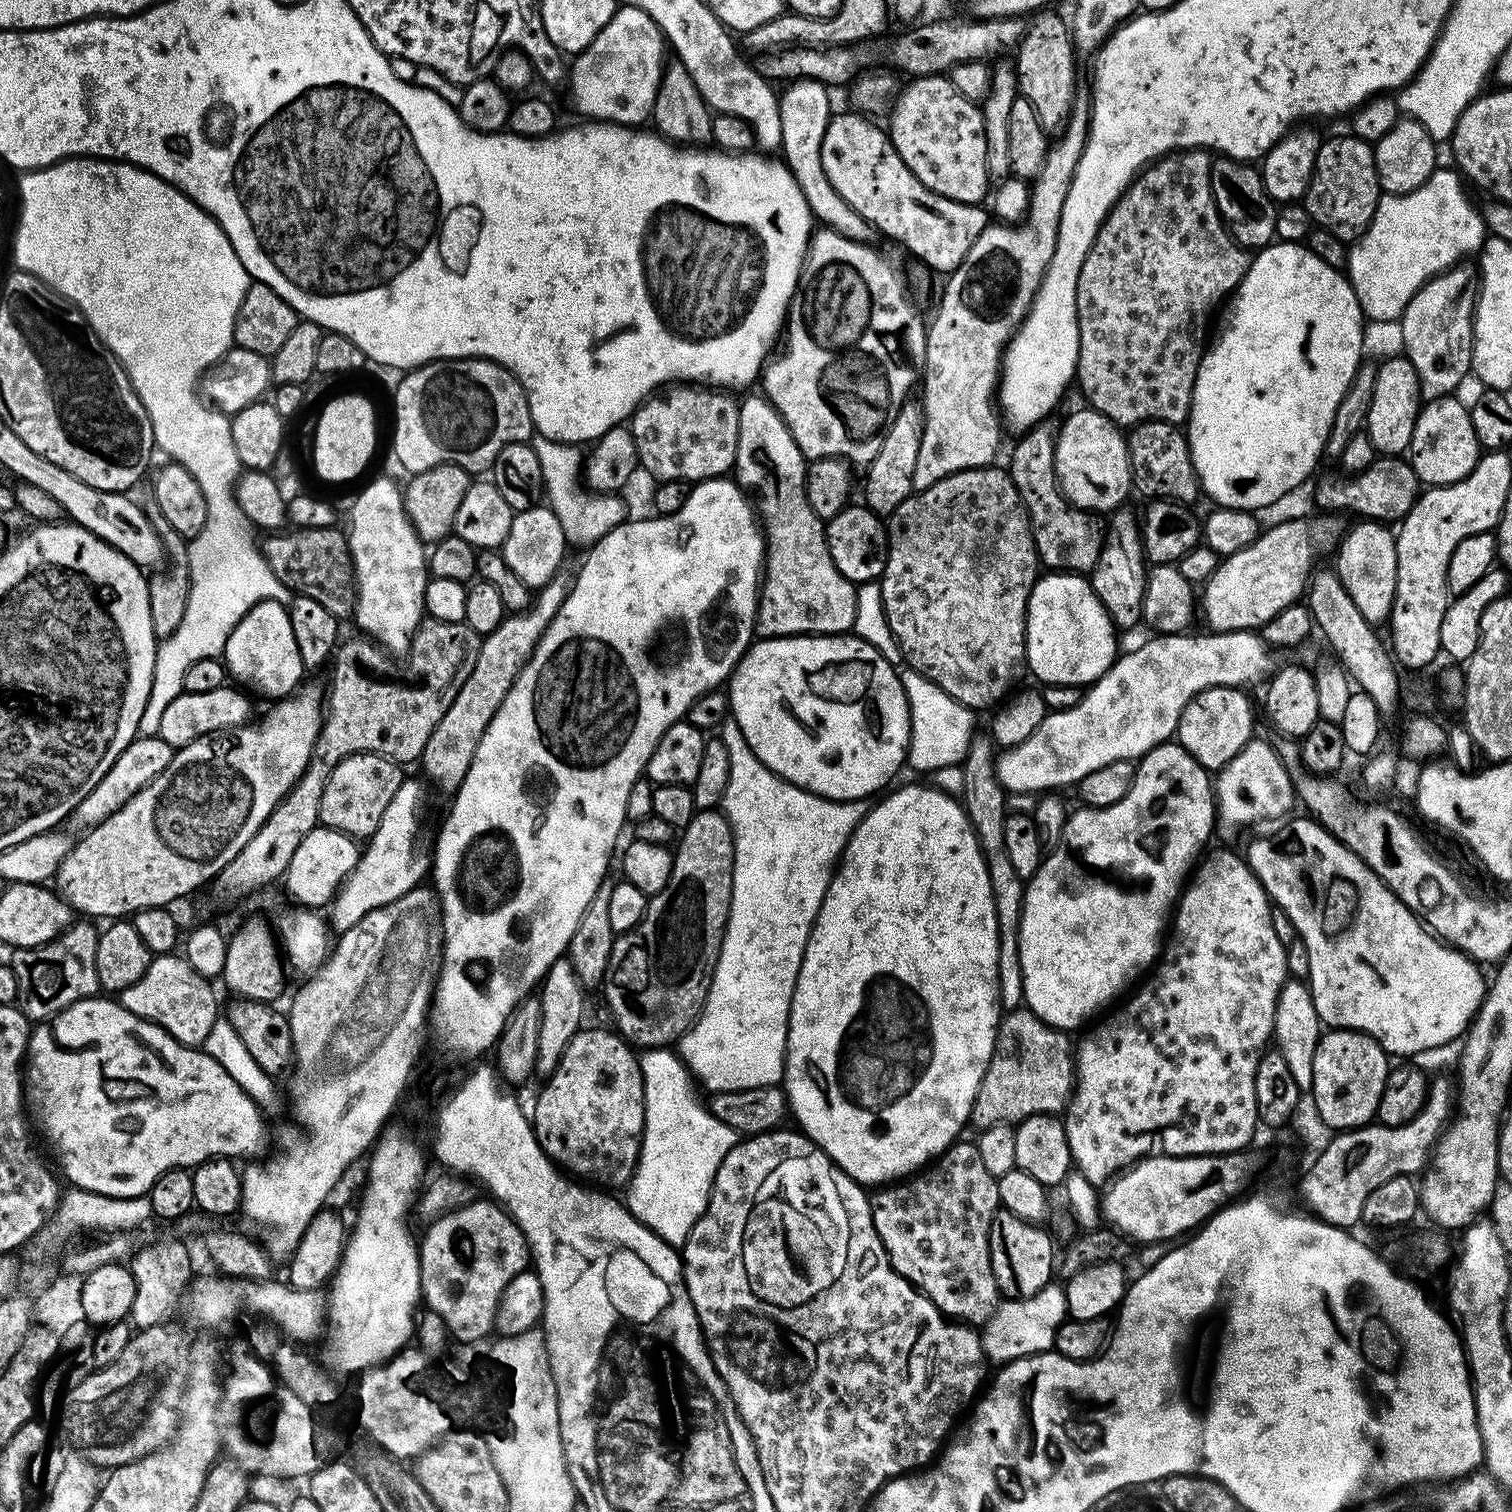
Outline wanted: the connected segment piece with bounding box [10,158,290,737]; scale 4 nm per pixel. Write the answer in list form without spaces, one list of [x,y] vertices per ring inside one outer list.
[[[69,158],[62,162],[61,168],[56,168],[53,172],[30,176],[24,180],[24,187],[27,209],[24,211],[24,216],[15,225],[14,233],[19,237],[19,244],[17,244],[17,251],[11,253],[10,256],[19,257],[20,264],[24,265],[24,270],[29,268],[32,272],[44,275],[44,280],[52,281],[52,284],[63,289],[68,293],[68,296],[83,305],[84,311],[88,312],[88,316],[91,316],[92,323],[99,329],[101,336],[104,336],[104,340],[107,340],[108,344],[116,349],[120,364],[126,370],[132,388],[138,394],[142,406],[146,406],[146,414],[150,418],[154,430],[156,448],[159,451],[164,451],[168,458],[185,468],[196,479],[198,486],[202,486],[202,494],[206,498],[208,521],[202,531],[188,544],[188,577],[192,580],[192,587],[188,590],[186,614],[183,615],[181,624],[176,631],[156,649],[156,672],[152,675],[151,696],[148,699],[148,705],[142,712],[142,718],[139,720],[137,735],[139,737],[155,737],[160,731],[161,718],[165,713],[166,706],[184,691],[185,676],[189,668],[197,661],[221,657],[231,632],[256,604],[263,600],[284,602],[290,596],[285,585],[278,582],[278,578],[274,577],[274,572],[265,564],[261,549],[258,547],[258,540],[252,537],[253,529],[249,525],[246,514],[236,503],[234,485],[241,475],[242,465],[238,458],[238,450],[234,450],[231,419],[205,403],[198,391],[198,381],[204,373],[216,361],[221,360],[229,348],[233,347],[232,331],[236,325],[236,315],[244,301],[250,277],[248,271],[242,266],[238,254],[234,254],[234,246],[228,241],[226,234],[220,228],[220,223],[214,217],[200,209],[190,197],[178,191],[175,186],[160,180],[153,172],[146,172],[143,168],[136,167],[135,164],[99,158]]]

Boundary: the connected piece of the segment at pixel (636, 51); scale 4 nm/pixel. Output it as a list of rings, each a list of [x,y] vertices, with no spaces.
[[[621,7],[610,18],[610,22],[590,42],[590,46],[575,57],[576,60],[570,64],[570,75],[566,84],[572,89],[568,96],[572,99],[572,104],[576,107],[576,112],[580,116],[588,116],[592,122],[607,122],[609,124],[619,124],[621,126],[640,126],[652,115],[652,108],[656,105],[656,95],[660,89],[660,81],[664,79],[664,69],[666,67],[666,41],[660,33],[660,27],[655,24],[654,19],[642,9]]]

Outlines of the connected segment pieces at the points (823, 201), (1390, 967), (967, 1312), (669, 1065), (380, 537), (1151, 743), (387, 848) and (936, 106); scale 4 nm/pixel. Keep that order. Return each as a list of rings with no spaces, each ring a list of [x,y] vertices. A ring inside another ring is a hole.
[[[799,80],[791,83],[779,99],[780,121],[782,122],[783,138],[782,153],[788,167],[794,173],[800,189],[803,191],[807,204],[817,221],[824,221],[827,227],[850,237],[860,243],[871,241],[874,236],[872,225],[868,224],[858,213],[844,201],[836,190],[829,184],[825,171],[822,170],[821,146],[825,138],[827,126],[832,117],[827,87],[816,80]]]
[[[1305,818],[1296,828],[1296,836],[1300,839],[1300,845],[1293,852],[1279,852],[1276,848],[1271,848],[1269,841],[1264,838],[1256,838],[1252,841],[1246,851],[1246,860],[1253,872],[1260,880],[1261,886],[1268,894],[1268,899],[1279,911],[1286,914],[1286,918],[1290,918],[1290,922],[1294,926],[1297,937],[1305,943],[1306,953],[1309,954],[1309,972],[1306,977],[1307,983],[1312,990],[1312,1001],[1318,1010],[1321,1021],[1329,1029],[1347,1030],[1350,1032],[1363,1032],[1366,1036],[1380,1043],[1381,1048],[1385,1052],[1396,1056],[1416,1056],[1419,1052],[1432,1052],[1432,1060],[1436,1064],[1448,1064],[1457,1059],[1457,1049],[1444,1048],[1447,1044],[1452,1044],[1456,1039],[1459,1041],[1461,1037],[1467,1033],[1475,1015],[1480,1011],[1480,1003],[1484,1001],[1484,993],[1486,991],[1486,980],[1484,984],[1484,976],[1479,972],[1477,963],[1466,955],[1464,952],[1449,946],[1429,931],[1424,924],[1421,923],[1419,917],[1413,914],[1380,880],[1379,877],[1372,872],[1370,866],[1355,855],[1343,844],[1327,832],[1320,823],[1315,822],[1311,818]]]
[[[957,1142],[947,1148],[935,1163],[925,1167],[911,1181],[913,1184],[909,1188],[888,1186],[877,1191],[880,1193],[870,1200],[874,1230],[886,1250],[892,1269],[930,1297],[941,1312],[957,1321],[971,1322],[976,1326],[991,1319],[1002,1300],[988,1245],[990,1222],[1001,1207],[997,1179],[986,1170],[975,1143]]]
[[[667,1047],[645,1051],[639,1057],[640,1072],[644,1075],[644,1130],[638,1163],[628,1188],[626,1207],[633,1218],[659,1236],[665,1243],[683,1246],[690,1230],[699,1222],[712,1193],[712,1179],[716,1177],[722,1158],[738,1143],[738,1133],[714,1118],[707,1107],[696,1101],[690,1073],[684,1061]]]
[[[388,478],[372,481],[356,498],[350,510],[350,528],[346,530],[348,550],[351,554],[353,577],[357,591],[354,621],[371,639],[387,651],[407,653],[412,637],[423,623],[429,583],[428,558],[425,545],[409,520],[404,508],[403,491]]]
[[[1255,631],[1208,634],[1212,636],[1202,636],[1199,639],[1188,635],[1153,636],[1154,638],[1140,645],[1133,656],[1121,655],[1118,665],[1095,681],[1083,693],[1075,708],[1049,711],[1043,723],[1028,740],[1017,748],[1001,751],[995,757],[996,780],[1001,789],[1008,794],[1044,794],[1049,790],[1060,790],[1056,788],[1064,788],[1067,784],[1079,785],[1080,781],[1103,768],[1123,765],[1123,760],[1139,761],[1152,748],[1173,739],[1185,709],[1201,693],[1211,688],[1240,688],[1244,684],[1256,684],[1264,675],[1267,677],[1273,671],[1272,660],[1268,657],[1269,649]]]
[[[416,780],[401,781],[393,801],[387,806],[379,828],[367,841],[352,875],[344,882],[330,905],[330,924],[343,934],[362,922],[371,912],[385,908],[417,887],[430,870],[430,860],[416,848],[416,835],[420,832],[418,817],[422,814],[422,797],[426,794]]]
[[[947,75],[917,76],[908,92],[901,91],[894,100],[894,113],[890,135],[902,162],[923,182],[925,188],[958,204],[979,205],[988,192],[988,143],[984,129],[984,114],[979,103],[967,100],[952,84]]]

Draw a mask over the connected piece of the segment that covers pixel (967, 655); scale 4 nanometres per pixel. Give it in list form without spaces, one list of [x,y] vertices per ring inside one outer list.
[[[998,467],[973,468],[969,472],[959,472],[943,481],[935,489],[936,497],[921,512],[914,513],[896,533],[894,531],[891,533],[888,542],[888,561],[884,567],[884,575],[878,581],[884,599],[884,613],[888,615],[888,625],[891,626],[892,635],[900,645],[903,659],[905,661],[908,659],[907,667],[934,682],[959,704],[965,704],[973,710],[994,707],[1023,678],[1024,672],[1026,676],[1029,671],[1028,599],[1032,597],[1032,589],[1036,586],[1042,564],[1037,544],[1032,537],[1032,524],[1028,521],[1028,512],[1024,509],[1022,498],[1014,486],[1011,475]]]

